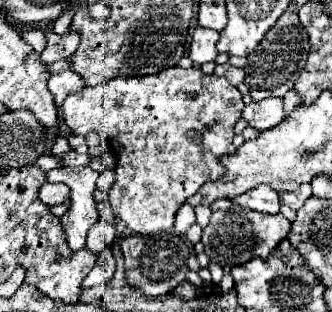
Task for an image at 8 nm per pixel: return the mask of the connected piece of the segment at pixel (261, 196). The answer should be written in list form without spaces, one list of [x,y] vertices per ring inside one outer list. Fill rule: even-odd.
[[[261,184],[257,188],[253,188],[253,192],[241,194],[237,198],[231,198],[235,204],[243,206],[243,208],[251,208],[251,210],[259,210],[265,214],[277,214],[279,212],[279,196],[273,188]]]

